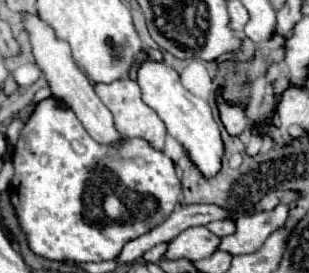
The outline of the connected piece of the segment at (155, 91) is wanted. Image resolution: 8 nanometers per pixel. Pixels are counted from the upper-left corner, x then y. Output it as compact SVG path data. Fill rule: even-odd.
M145 61L139 67L137 73L137 83L143 91L143 101L159 115L159 119L165 123L169 135L183 145L187 151L189 161L199 169L203 177L215 177L221 169L221 159L223 159L223 139L219 133L219 125L213 119L211 107L207 101L191 95L179 81L179 75L175 69L167 67L165 63L157 61Z

